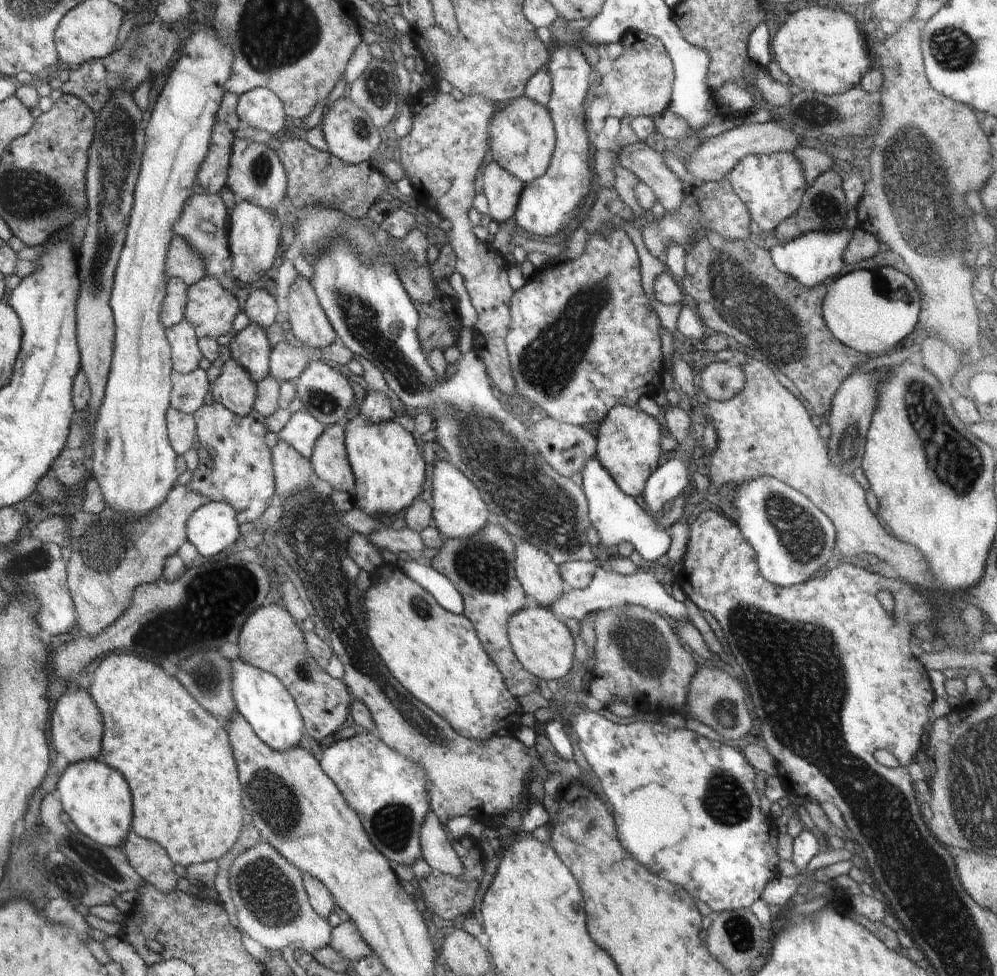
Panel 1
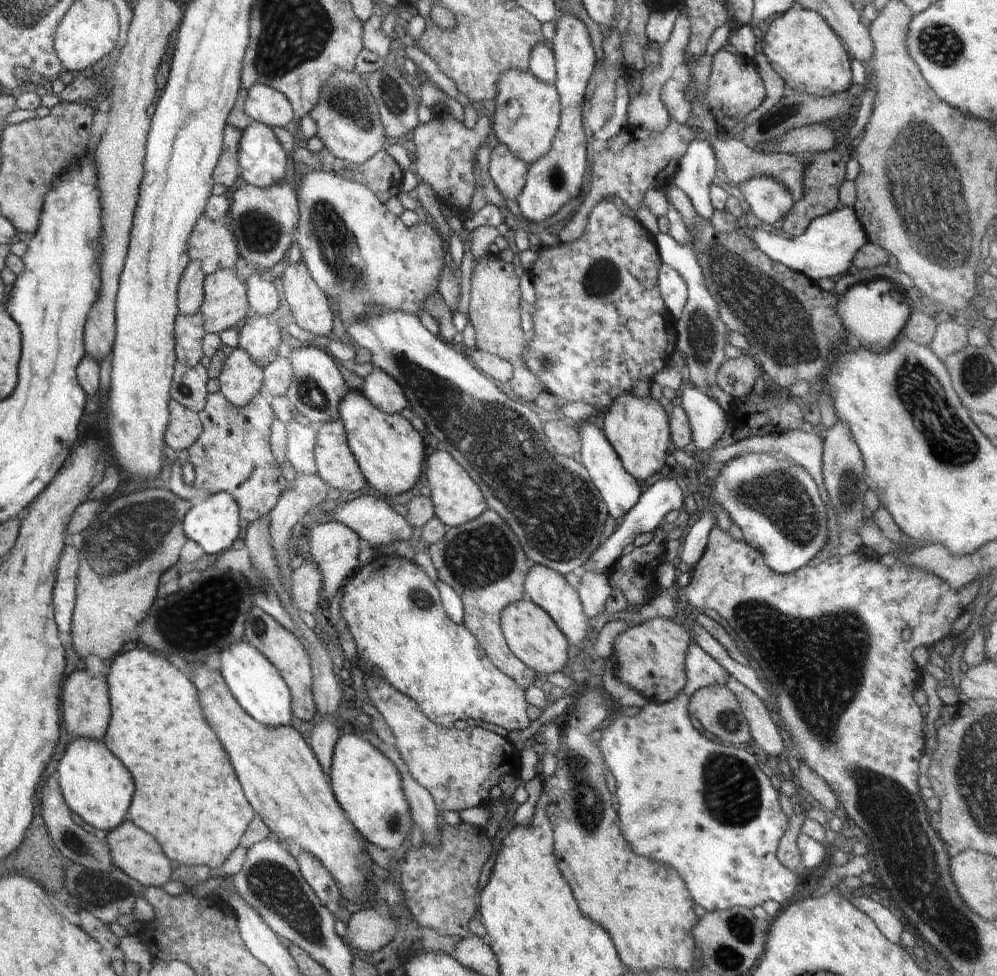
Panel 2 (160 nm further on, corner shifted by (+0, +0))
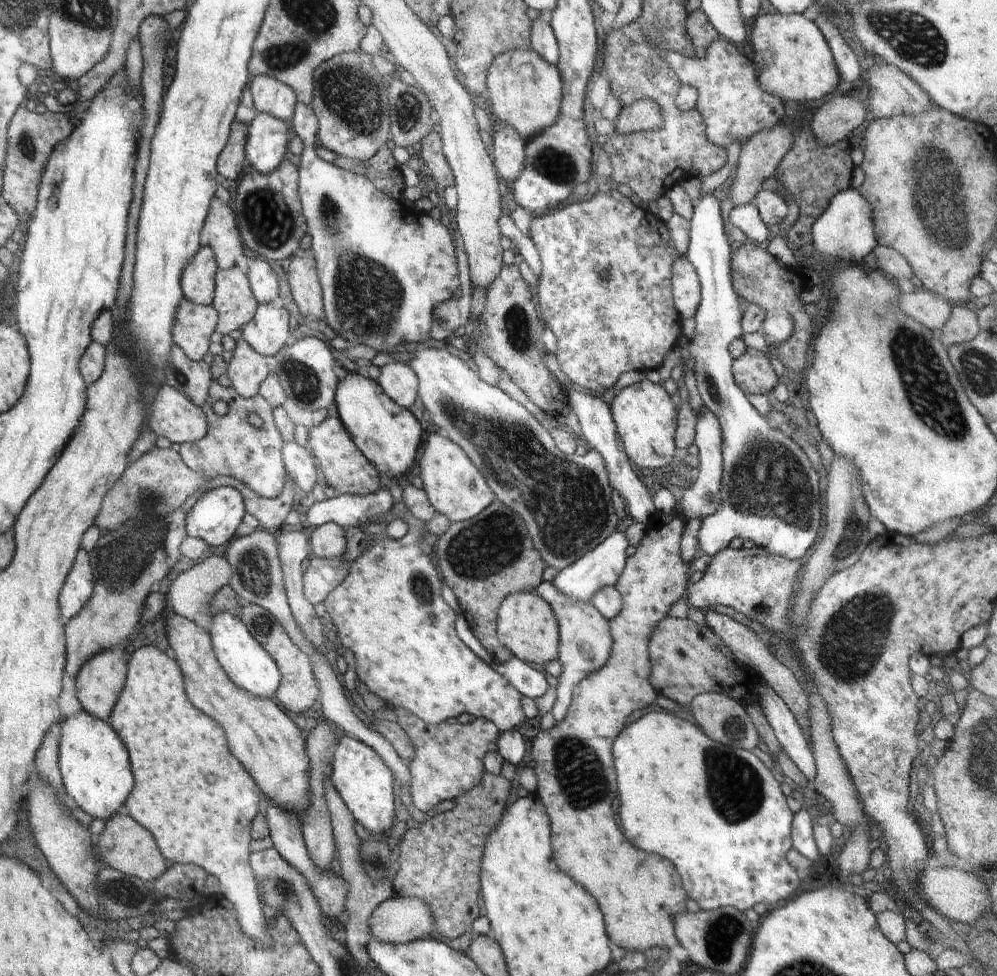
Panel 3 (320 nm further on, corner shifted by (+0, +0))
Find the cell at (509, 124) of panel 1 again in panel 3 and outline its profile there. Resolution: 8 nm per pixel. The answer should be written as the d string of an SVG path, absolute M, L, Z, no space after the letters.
M512 47L498 54L490 63L485 80L494 121L510 123L524 140L551 127L559 115L563 95L562 77L555 66L532 47Z

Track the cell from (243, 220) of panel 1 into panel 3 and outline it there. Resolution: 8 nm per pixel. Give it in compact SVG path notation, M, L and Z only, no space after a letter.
M288 159L282 161L282 164L272 172L246 170L246 175L236 190L231 209L239 237L248 253L266 262L284 260L295 254L302 237L309 232L298 185L298 168Z

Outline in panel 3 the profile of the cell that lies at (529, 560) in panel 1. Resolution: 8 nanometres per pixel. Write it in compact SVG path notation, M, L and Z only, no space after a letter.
M543 580L534 591L542 597L554 611L559 624L560 646L557 658L561 662L562 674L557 684L557 699L554 707L550 708L555 721L559 723L564 720L568 707L571 703L573 688L590 673L602 668L610 658L613 636L608 624L608 619L600 614L599 610L592 603L582 601L572 601L568 597L562 596L557 588L548 580Z

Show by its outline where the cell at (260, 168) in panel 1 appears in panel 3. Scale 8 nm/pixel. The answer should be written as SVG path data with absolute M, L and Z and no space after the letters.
M246 85L244 92L235 112L235 120L249 125L247 134L247 143L245 146L246 163L250 170L261 173L272 172L276 170L282 161L285 160L286 149L289 148L288 129L290 123L284 122L268 113L260 113L253 103L252 91L249 85Z

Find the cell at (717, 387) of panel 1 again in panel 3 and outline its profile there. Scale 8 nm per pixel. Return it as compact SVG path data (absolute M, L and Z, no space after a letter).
M746 347L738 359L733 360L731 369L735 383L746 395L769 395L780 382L768 356L752 347Z

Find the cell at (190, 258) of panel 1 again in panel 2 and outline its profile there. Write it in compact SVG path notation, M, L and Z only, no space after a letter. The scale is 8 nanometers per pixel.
M204 215L189 236L188 249L190 260L200 260L206 275L234 266L239 256L227 220L215 221Z

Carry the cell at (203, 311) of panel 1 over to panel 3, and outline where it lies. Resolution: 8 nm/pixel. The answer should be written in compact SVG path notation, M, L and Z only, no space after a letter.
M236 265L218 269L213 303L219 316L216 330L225 337L237 336L255 315L258 302L249 287L249 280Z

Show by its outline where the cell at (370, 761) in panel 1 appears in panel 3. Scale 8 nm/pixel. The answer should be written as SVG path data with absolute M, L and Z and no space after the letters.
M350 735L342 736L334 746L331 783L353 814L355 822L368 829L374 837L388 837L393 830L393 772L379 754L367 744Z

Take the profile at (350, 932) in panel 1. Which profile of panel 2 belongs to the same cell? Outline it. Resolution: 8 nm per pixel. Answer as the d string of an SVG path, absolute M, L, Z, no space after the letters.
M356 907L347 923L347 930L347 944L370 955L374 951L378 953L392 940L396 924L391 917L380 914L374 908Z

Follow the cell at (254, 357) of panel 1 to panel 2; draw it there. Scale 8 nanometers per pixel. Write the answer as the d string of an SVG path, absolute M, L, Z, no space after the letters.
M249 314L239 325L238 348L246 351L261 368L277 357L276 351L282 342L278 323L274 315Z

